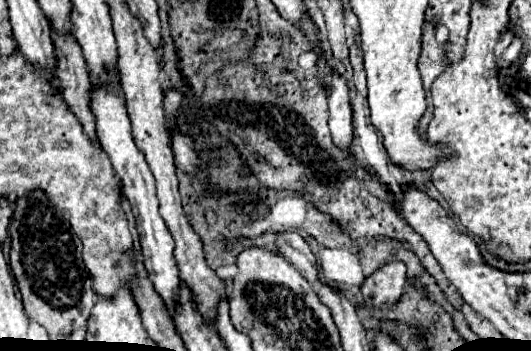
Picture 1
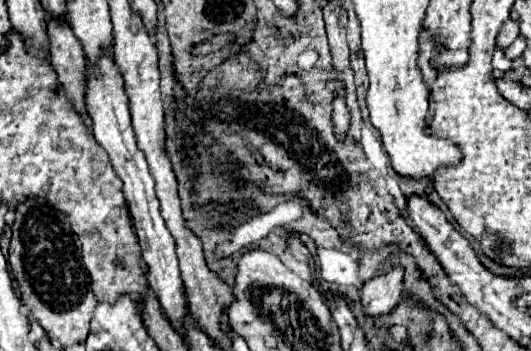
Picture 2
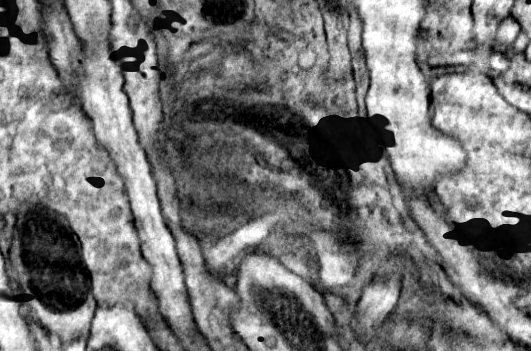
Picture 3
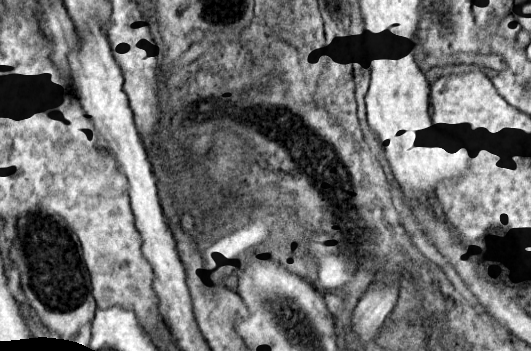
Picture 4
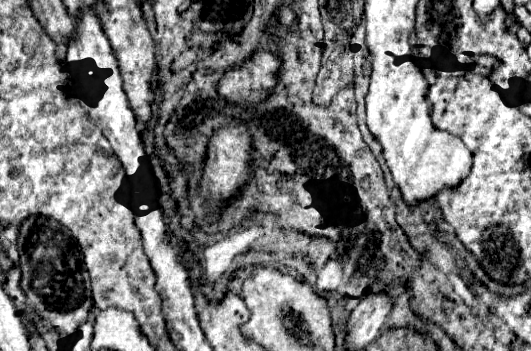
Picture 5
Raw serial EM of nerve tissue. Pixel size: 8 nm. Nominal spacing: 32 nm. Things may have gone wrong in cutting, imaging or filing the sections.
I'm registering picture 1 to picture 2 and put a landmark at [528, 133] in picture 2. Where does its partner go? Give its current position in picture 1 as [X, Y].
[528, 133]

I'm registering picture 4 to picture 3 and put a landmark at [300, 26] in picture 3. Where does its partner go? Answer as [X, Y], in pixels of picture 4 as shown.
[300, 26]

